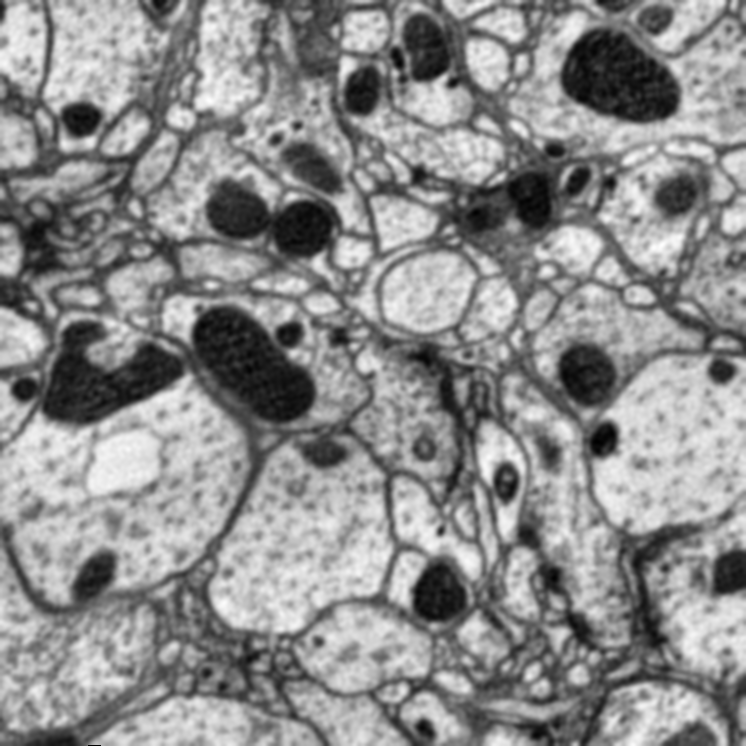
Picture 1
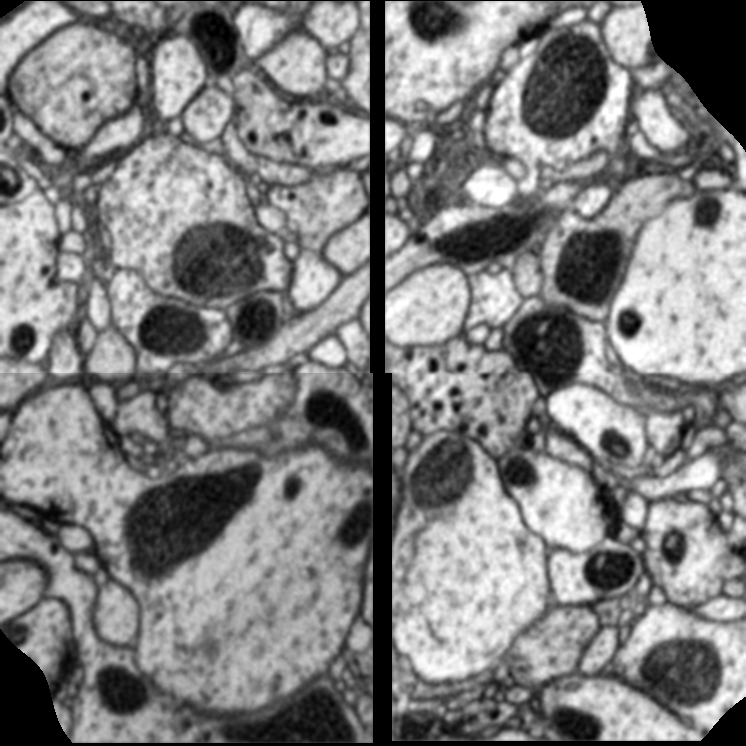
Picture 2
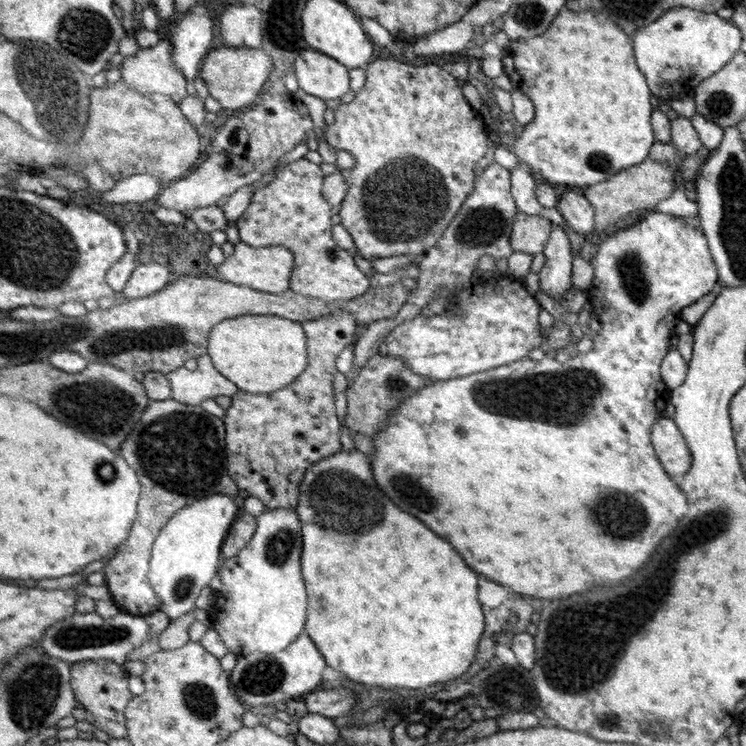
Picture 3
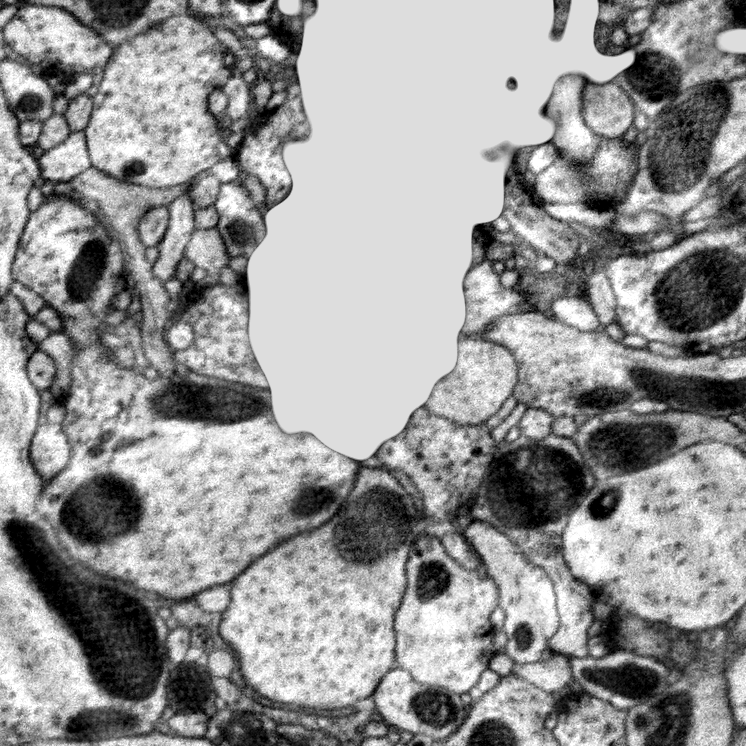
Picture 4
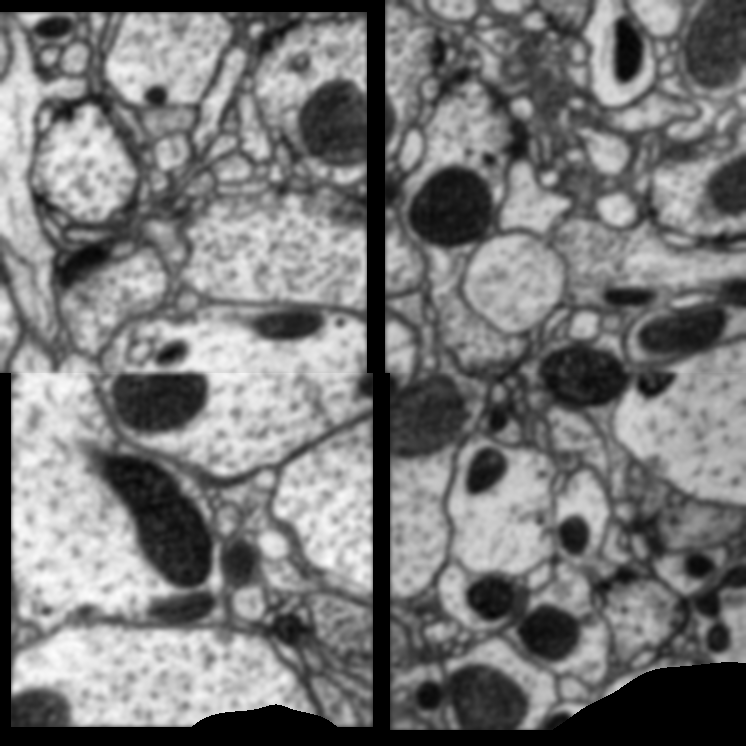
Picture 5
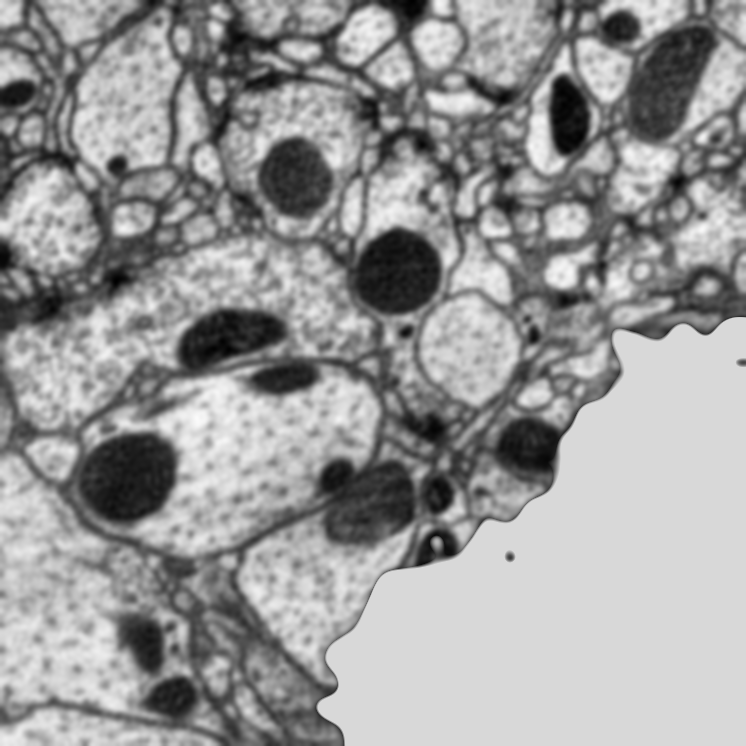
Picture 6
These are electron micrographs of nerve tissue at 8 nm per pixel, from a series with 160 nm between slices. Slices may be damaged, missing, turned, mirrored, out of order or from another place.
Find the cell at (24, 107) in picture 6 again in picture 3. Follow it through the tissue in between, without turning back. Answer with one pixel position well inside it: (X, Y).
(722, 99)

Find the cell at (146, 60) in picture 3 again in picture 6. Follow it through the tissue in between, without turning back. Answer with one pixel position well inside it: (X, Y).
(607, 72)

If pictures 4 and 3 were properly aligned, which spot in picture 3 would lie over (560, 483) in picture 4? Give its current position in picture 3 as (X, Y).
(151, 446)

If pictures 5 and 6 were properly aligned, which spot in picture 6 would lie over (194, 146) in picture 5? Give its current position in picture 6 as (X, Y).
(155, 207)

